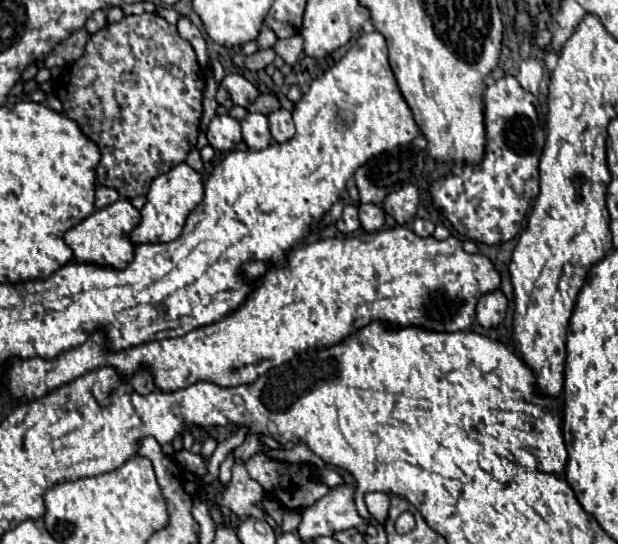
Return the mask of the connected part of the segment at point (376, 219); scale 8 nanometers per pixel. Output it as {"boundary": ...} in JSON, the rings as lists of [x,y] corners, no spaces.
{"boundary":[[[374,203],[360,205],[360,223],[364,231],[378,231],[384,227],[384,209]]]}

